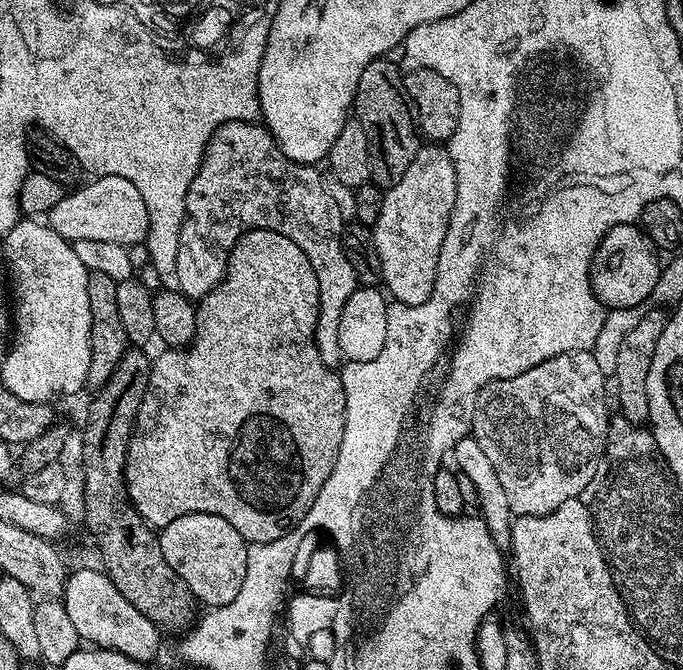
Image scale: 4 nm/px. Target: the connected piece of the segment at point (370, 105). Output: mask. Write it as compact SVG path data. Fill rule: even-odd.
M388 58L372 60L356 78L354 116L362 130L366 130L370 142L371 183L381 190L392 188L398 178L406 174L410 162L414 162L414 154L422 147L420 129L416 126L416 107L410 102L410 94L406 94L401 65L396 64L391 64Z

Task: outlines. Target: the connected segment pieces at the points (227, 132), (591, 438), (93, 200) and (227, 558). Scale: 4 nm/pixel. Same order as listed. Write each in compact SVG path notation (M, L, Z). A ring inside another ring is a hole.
M251 120L226 122L210 138L202 162L194 174L194 182L190 182L189 192L184 196L184 221L180 227L178 242L177 274L179 291L191 300L199 300L223 280L229 254L239 236L255 228L286 234L286 238L302 246L306 258L310 258L310 266L314 266L314 274L320 287L316 345L322 354L322 362L326 362L326 366L339 369L344 355L342 346L338 346L338 321L342 319L342 306L346 306L346 298L354 294L358 283L354 267L344 253L346 219L340 213L339 202L328 193L323 178L316 171L313 165L299 164L286 158L286 154L282 154L275 138L268 133L263 123Z
M563 352L509 380L491 380L478 394L470 435L477 440L479 446L482 446L483 453L490 458L491 465L494 466L495 473L498 474L499 481L506 490L509 510L513 517L550 514L554 510L558 510L558 506L562 506L562 502L575 500L585 495L583 492L591 486L596 471L602 468L602 461L605 459L608 446L610 411L608 412L608 404L604 401L604 384L606 384L606 378L602 374L602 370L598 370L598 362L594 362L591 352Z
M97 176L73 187L46 215L46 223L66 241L82 238L98 242L143 245L148 234L147 210L142 195L130 178Z
M186 514L182 518L174 518L174 522L159 529L158 535L166 562L170 562L174 574L178 574L182 582L186 582L186 586L201 605L208 604L204 606L213 609L226 606L226 602L234 602L234 597L238 590L242 590L242 582L246 578L249 543L242 538L242 534L238 534L238 530L234 530L234 526L230 526L230 522L226 522L226 518L214 514Z

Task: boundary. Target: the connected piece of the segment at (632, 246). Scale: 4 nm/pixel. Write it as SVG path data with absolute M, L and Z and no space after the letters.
M636 224L614 226L604 235L592 255L592 268L588 271L592 283L592 293L604 304L605 309L634 308L651 297L660 277L661 253L652 239Z

